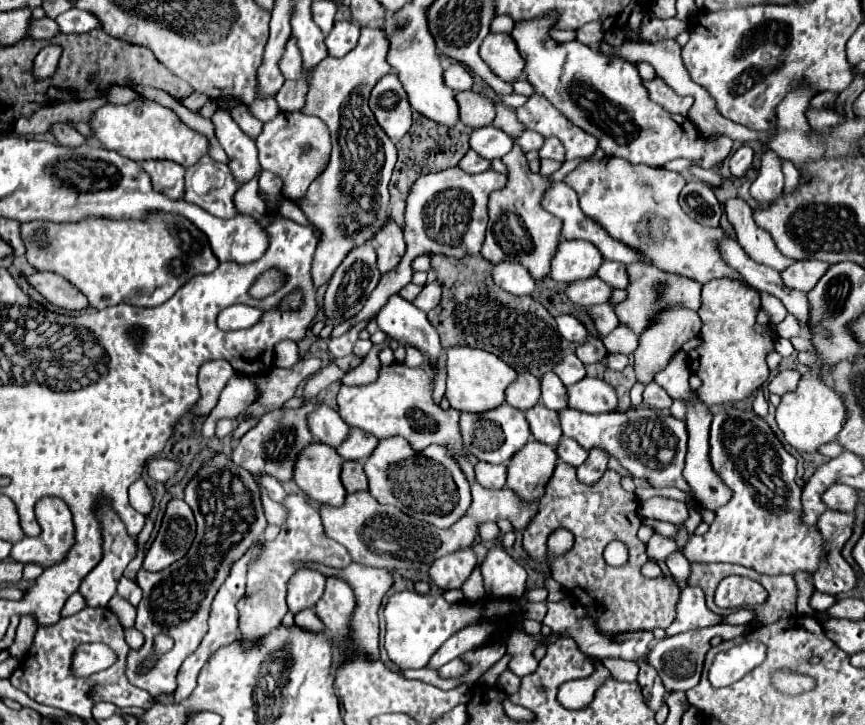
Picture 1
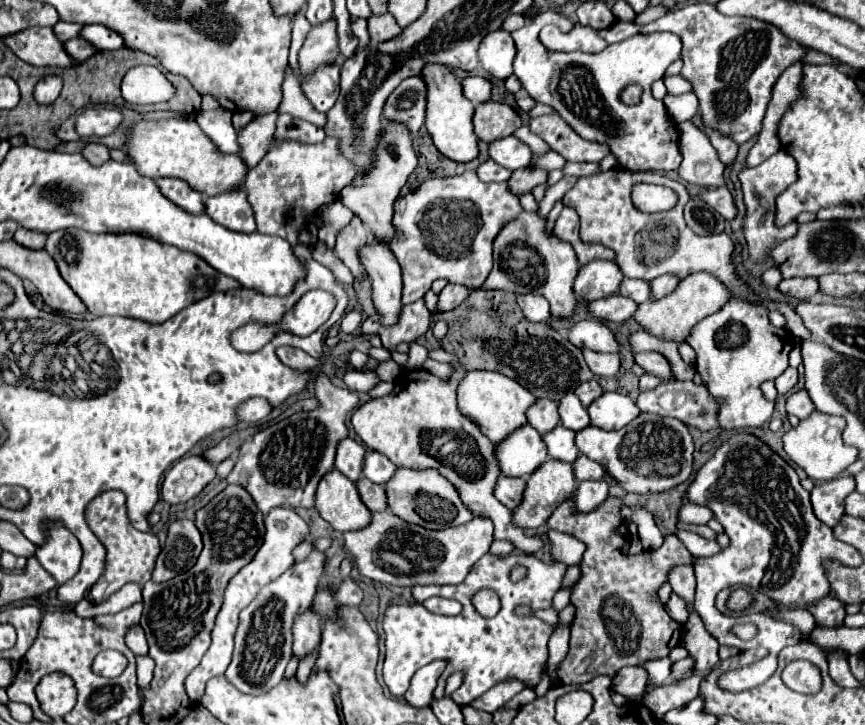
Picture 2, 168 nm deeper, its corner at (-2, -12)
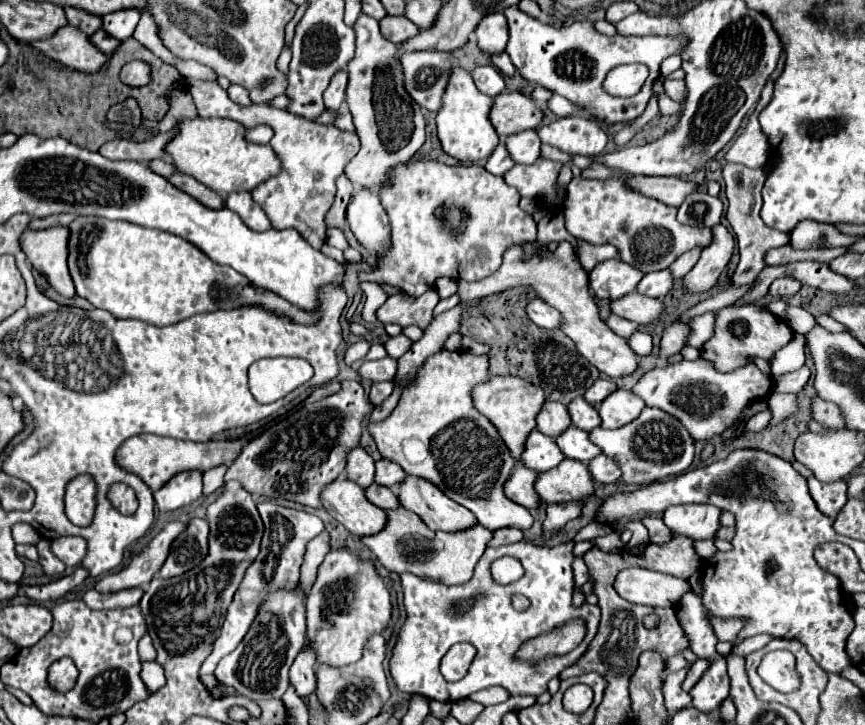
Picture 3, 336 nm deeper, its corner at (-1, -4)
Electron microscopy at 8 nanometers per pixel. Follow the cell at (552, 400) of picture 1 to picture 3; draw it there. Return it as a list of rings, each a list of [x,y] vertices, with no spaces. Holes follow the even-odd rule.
[[[584,398],[572,400],[572,402],[568,404],[568,412],[570,412],[572,426],[582,428],[582,430],[586,430],[586,432],[590,432],[592,428],[596,428],[596,426],[600,424],[600,416],[598,416],[596,408],[592,408],[590,404],[586,404]]]

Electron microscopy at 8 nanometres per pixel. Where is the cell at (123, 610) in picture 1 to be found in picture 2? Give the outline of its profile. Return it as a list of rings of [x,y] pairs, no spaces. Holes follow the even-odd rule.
[[[135,626],[131,628],[131,632],[127,632],[127,646],[129,650],[135,654],[135,656],[147,656],[147,640],[145,640],[145,634],[143,634],[143,628],[141,626]]]

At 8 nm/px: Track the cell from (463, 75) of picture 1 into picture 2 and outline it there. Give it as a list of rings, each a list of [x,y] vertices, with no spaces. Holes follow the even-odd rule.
[[[467,76],[463,80],[463,92],[475,104],[487,102],[491,98],[491,90],[493,90],[493,84],[487,78],[483,78],[483,76]]]

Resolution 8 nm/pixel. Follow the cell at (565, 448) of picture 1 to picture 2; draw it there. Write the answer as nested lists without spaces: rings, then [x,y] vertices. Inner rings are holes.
[[[579,456],[579,462],[573,464],[573,470],[575,470],[575,476],[579,482],[583,480],[603,480],[605,478],[605,470],[599,462],[595,460],[589,460],[587,456]]]

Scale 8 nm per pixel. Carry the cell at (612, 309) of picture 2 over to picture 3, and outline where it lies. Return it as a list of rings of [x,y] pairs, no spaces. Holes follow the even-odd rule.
[[[630,292],[630,296],[622,296],[622,300],[612,300],[610,308],[612,308],[612,314],[616,316],[634,320],[638,324],[650,324],[660,316],[662,302],[658,298]]]

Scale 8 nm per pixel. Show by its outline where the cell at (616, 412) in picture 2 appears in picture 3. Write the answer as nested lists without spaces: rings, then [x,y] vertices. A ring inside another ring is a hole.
[[[618,388],[606,400],[602,400],[602,404],[598,408],[602,426],[604,428],[620,428],[620,426],[632,422],[642,412],[644,406],[646,404],[638,396],[634,396],[634,392]]]

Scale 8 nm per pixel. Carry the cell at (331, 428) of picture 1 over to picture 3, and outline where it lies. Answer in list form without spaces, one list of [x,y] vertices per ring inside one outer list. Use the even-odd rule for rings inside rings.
[[[362,446],[352,448],[348,452],[346,476],[362,488],[368,488],[374,482],[374,460],[368,456],[368,452]]]

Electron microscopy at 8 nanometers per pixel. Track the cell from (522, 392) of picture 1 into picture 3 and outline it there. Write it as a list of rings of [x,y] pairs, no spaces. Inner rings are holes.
[[[544,402],[542,410],[536,416],[538,430],[546,436],[556,438],[560,432],[564,432],[570,426],[570,416],[564,404],[558,402]]]

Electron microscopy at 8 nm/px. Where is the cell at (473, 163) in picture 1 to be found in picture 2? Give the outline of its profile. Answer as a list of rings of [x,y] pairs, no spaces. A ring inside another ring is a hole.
[[[487,160],[477,168],[477,176],[481,182],[505,182],[511,176],[511,170],[495,164],[493,160]]]

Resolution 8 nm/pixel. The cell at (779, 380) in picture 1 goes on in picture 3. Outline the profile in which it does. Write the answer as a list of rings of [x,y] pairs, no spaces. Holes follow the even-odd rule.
[[[820,396],[812,398],[812,418],[820,424],[826,424],[830,428],[844,428],[842,416],[838,412],[838,406],[826,400],[820,400]]]

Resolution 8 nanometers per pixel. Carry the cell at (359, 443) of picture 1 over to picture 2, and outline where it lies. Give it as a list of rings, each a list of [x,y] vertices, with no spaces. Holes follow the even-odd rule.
[[[371,452],[371,454],[367,454],[363,476],[369,478],[371,482],[383,486],[383,484],[387,484],[391,480],[395,470],[397,470],[395,464],[391,464],[391,460],[387,460],[387,456],[383,456],[379,452]]]

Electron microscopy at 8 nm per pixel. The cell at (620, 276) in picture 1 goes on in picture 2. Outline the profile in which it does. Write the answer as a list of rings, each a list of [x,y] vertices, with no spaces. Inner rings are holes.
[[[625,278],[623,280],[623,296],[635,300],[637,304],[641,302],[647,302],[651,300],[651,284],[647,280],[631,280],[631,278]]]

